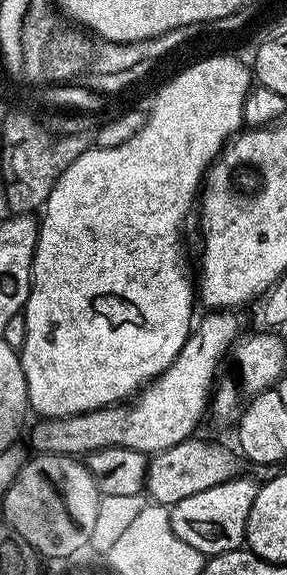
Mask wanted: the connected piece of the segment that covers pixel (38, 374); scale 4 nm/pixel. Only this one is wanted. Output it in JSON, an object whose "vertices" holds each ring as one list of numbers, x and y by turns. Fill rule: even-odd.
{"vertices":[[208,57,205,61,196,61,189,69,184,69,177,75,173,81,168,81,160,89,160,94,152,101,152,110,147,110,144,125,136,132,133,137,126,139,126,143,122,143,118,147,110,147,109,149,102,149,99,147,89,147,85,153,78,155,78,159,74,159,74,163,70,163,70,167,66,167,66,171,62,171,60,178,54,183,54,187,50,191,47,201,42,206,42,214,38,221,38,228,40,234,36,240,36,250,34,251,34,259,32,260,32,286,28,292,28,298,22,310,22,316,26,323,26,343,22,343,22,347,18,351,20,354,20,362,22,363,22,371,26,375,26,391,28,392,28,403,31,412,37,418,42,417,69,417,70,415,78,415,86,411,94,411,95,409,104,409,108,405,118,405,127,402,129,399,136,396,141,388,153,381,162,371,166,371,166,367,170,367,170,363,174,363,174,359,178,355,178,351,182,351,182,347,186,343,186,339,192,333,194,328,194,317,192,321,192,304,195,306,198,301,198,293,194,288,194,273,188,270,188,257,184,254,184,220,188,217,188,212,193,212,194,206,198,201,198,194,202,188,204,174,216,160,220,150,228,144,229,140,241,132,244,125,244,104,248,98,248,90,253,88,254,77,248,69,236,57]]}

